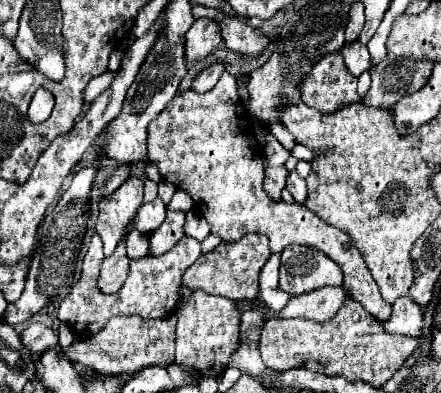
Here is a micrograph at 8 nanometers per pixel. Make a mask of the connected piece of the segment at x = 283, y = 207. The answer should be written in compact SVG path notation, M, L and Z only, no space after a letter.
M223 73L219 83L203 95L197 95L191 89L177 93L171 99L171 103L149 123L149 155L147 157L151 163L155 163L159 167L165 181L173 183L177 189L181 189L193 197L195 209L199 209L203 213L203 217L209 221L213 235L219 235L219 237L223 237L223 241L233 243L233 241L239 241L247 233L263 233L269 237L271 253L281 253L291 243L315 247L315 249L327 253L343 269L345 287L349 289L351 297L355 301L359 301L379 323L385 323L391 315L391 305L387 301L383 301L375 279L371 277L359 251L351 245L349 235L339 231L337 227L327 225L313 211L309 211L307 207L303 207L299 203L287 205L283 201L273 201L267 195L267 191L263 189L265 167L263 167L257 139L253 137L253 147L247 147L249 145L247 135L249 135L249 121L247 121L247 111L237 95L237 81L233 75Z

